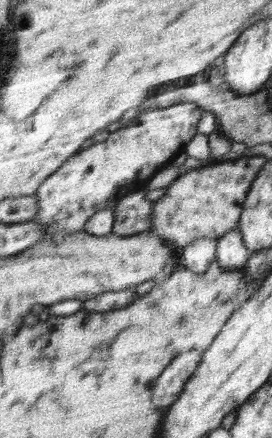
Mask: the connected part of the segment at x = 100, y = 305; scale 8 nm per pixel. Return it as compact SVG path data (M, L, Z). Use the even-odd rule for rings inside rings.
M148 280L129 288L103 292L100 296L94 296L83 302L82 309L96 313L122 309L122 307L130 305L132 301L150 293L154 285L153 280Z

